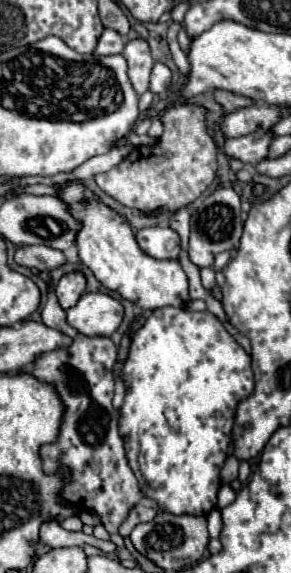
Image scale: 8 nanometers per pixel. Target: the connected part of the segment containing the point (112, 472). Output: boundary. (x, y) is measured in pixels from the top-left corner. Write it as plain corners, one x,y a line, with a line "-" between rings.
78,334
70,348
40,356
32,370
38,380
54,384
66,404
58,442
42,446
40,454
44,458
44,470
56,472
60,466
68,466
72,482
66,486
66,492
62,492
64,500
94,510
110,534
118,534
118,528
130,510
144,498
144,492
128,466
124,442
118,434
118,412
112,408
114,364
116,346
110,338
88,338

